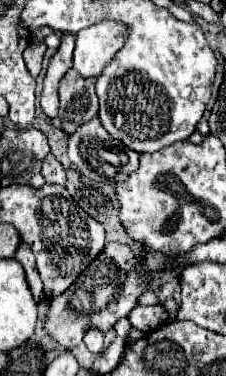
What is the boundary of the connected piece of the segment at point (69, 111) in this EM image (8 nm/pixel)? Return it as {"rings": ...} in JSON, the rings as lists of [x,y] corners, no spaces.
{"rings":[[[70,69],[60,81],[60,113],[64,133],[72,133],[76,125],[90,121],[98,115],[98,97],[94,91],[96,77],[82,77],[76,69]]]}

